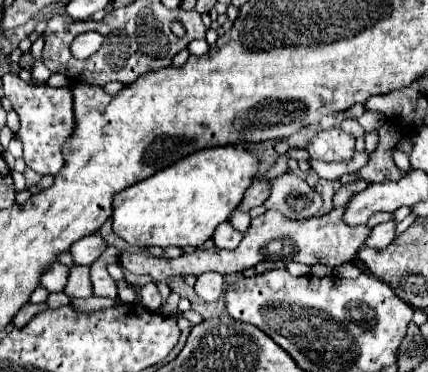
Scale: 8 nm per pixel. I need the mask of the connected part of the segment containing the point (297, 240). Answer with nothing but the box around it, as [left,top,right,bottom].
[121,209,369,283]

